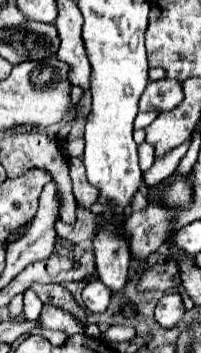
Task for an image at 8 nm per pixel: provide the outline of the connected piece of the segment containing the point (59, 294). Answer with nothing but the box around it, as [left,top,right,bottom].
[32,284,86,324]

